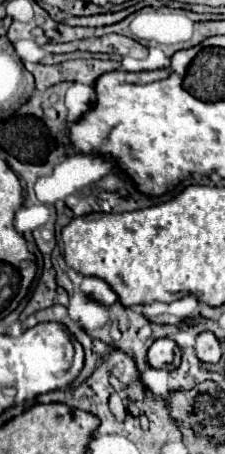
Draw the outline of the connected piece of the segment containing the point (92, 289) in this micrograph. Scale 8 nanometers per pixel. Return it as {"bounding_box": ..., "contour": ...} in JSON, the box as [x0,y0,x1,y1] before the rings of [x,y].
{"bounding_box":[81,278,117,306],"contour":[[[83,278],[83,282],[81,282],[81,292],[83,292],[87,298],[91,298],[91,300],[95,300],[95,302],[99,302],[99,304],[107,304],[107,306],[111,306],[111,304],[117,300],[115,292],[113,292],[113,290],[109,288],[109,284],[103,282],[101,278]]]}

